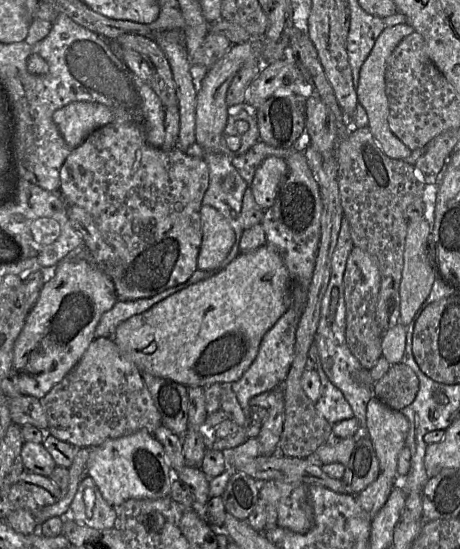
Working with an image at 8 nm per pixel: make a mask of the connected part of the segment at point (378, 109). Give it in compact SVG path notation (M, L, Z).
M407 23L394 25L383 30L360 69L360 79L356 87L358 103L365 108L368 115L370 132L382 151L392 159L405 159L411 155L412 151L389 128L389 103L385 85L386 65L396 46L412 32L414 32L413 27Z

